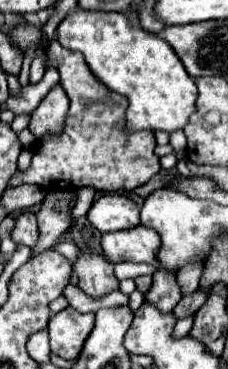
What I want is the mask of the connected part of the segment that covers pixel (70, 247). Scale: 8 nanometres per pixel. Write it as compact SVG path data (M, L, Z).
M58 242L50 249L61 253L72 263L76 261L76 258L78 258L78 247L74 242Z

